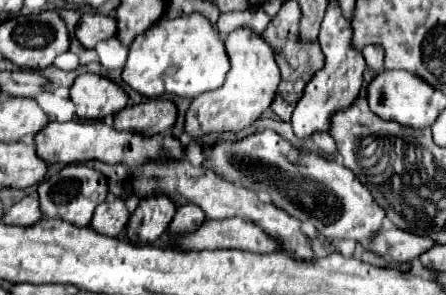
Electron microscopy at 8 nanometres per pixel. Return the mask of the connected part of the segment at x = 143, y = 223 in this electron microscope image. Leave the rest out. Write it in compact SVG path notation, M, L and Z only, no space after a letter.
M169 196L143 198L127 224L129 240L157 242L167 232L167 226L171 224L175 210L177 208L173 200L169 200Z

